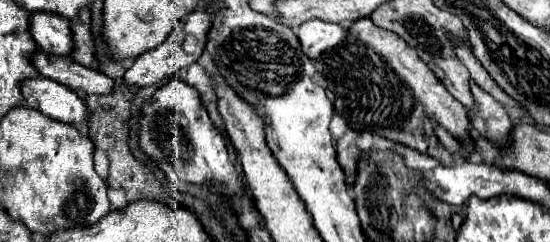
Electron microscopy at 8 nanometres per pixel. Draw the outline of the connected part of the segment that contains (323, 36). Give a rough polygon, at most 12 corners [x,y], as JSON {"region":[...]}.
{"region":[[308,20],[294,32],[312,60],[340,44],[344,26]]}

